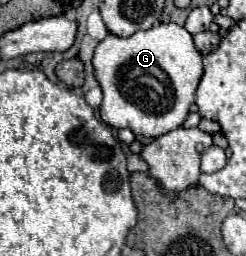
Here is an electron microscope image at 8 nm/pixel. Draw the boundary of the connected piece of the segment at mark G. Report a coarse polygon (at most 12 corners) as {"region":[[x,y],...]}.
{"region":[[168,22],[94,52],[102,120],[158,138],[202,78],[186,28]]}

